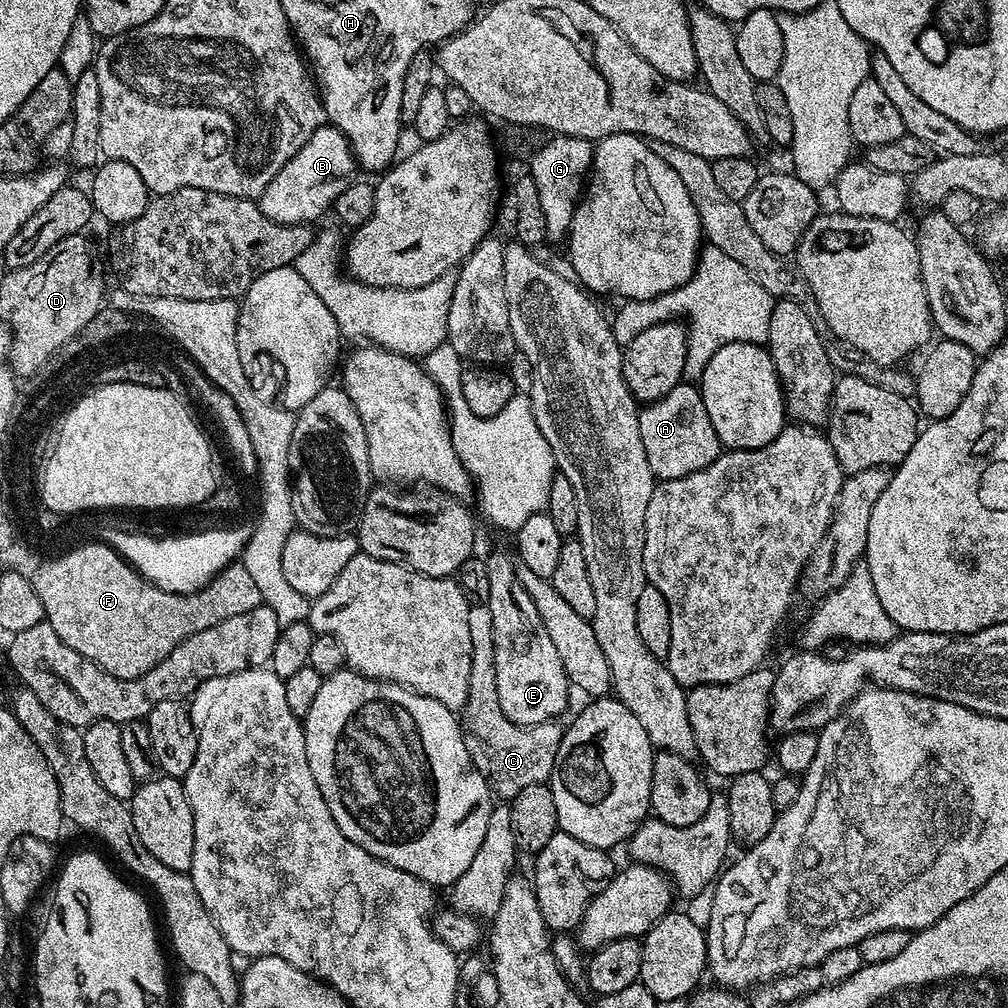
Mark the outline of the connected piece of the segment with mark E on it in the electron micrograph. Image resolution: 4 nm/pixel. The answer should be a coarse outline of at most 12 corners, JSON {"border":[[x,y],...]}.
{"border":[[486,560],[498,706],[515,724],[568,708],[568,675],[516,564]]}

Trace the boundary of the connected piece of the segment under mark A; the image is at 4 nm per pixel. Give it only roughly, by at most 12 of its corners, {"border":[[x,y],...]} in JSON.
{"border":[[681,382],[639,409],[657,481],[722,454],[699,387]]}

